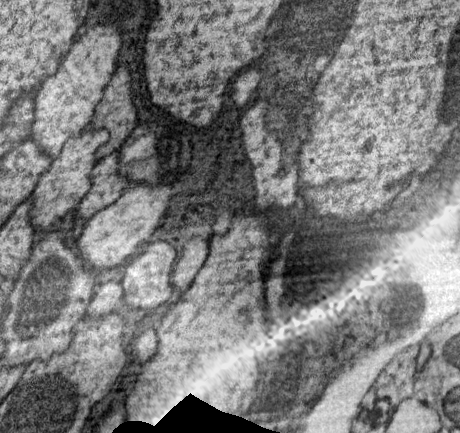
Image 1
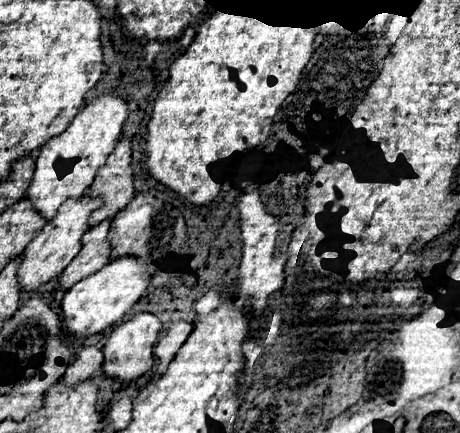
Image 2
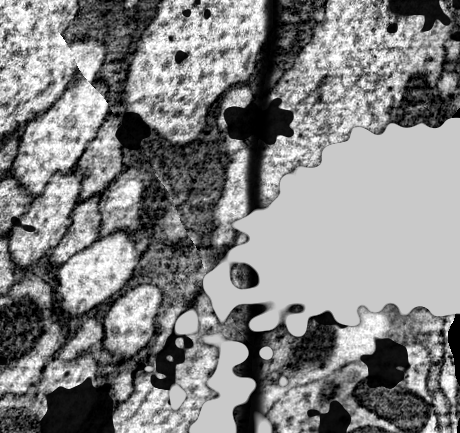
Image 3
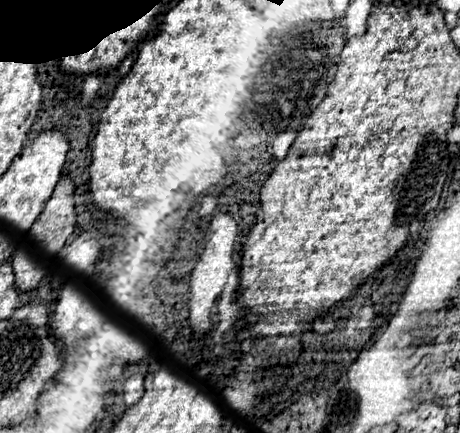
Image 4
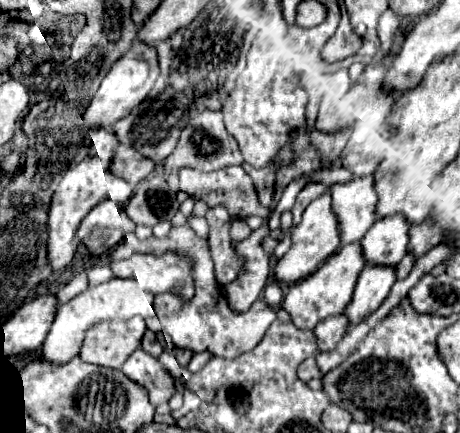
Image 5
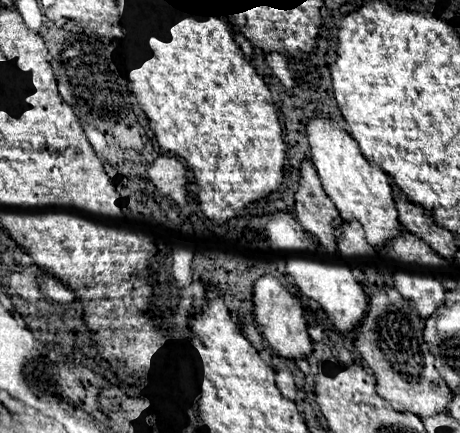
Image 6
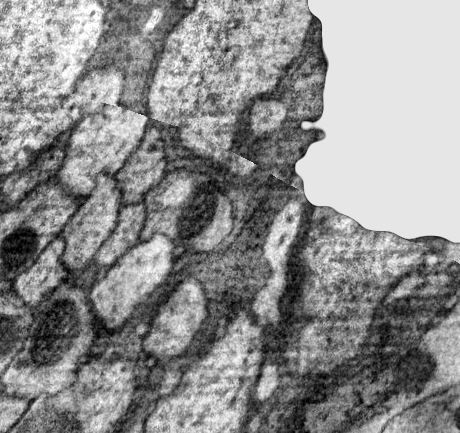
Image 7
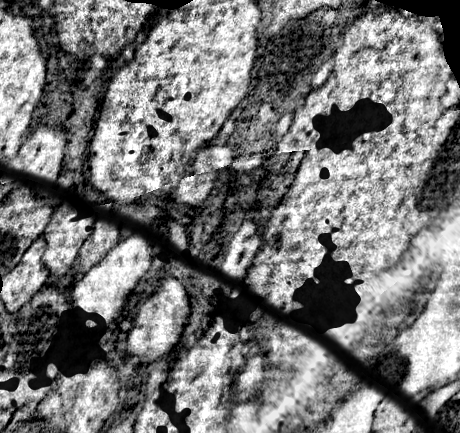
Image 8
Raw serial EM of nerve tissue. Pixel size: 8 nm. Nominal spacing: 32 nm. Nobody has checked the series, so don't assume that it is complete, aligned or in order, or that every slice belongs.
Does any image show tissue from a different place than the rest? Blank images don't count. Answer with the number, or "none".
5

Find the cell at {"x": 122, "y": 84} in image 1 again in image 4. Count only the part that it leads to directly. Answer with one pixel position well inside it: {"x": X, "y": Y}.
{"x": 50, "y": 232}

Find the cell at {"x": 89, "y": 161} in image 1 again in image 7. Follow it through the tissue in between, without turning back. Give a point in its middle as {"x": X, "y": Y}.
{"x": 97, "y": 216}

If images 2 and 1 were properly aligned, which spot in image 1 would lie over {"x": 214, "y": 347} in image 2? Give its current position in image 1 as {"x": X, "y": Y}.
{"x": 232, "y": 270}

